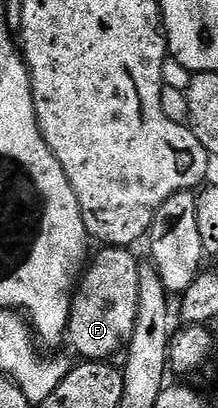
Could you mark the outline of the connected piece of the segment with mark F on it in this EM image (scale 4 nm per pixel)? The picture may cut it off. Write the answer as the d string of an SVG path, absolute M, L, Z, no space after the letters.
M104 249L104 252L87 264L86 270L79 276L78 286L72 296L72 312L68 318L67 342L72 342L74 350L84 361L104 361L116 350L123 348L132 337L134 318L134 263L128 249Z

